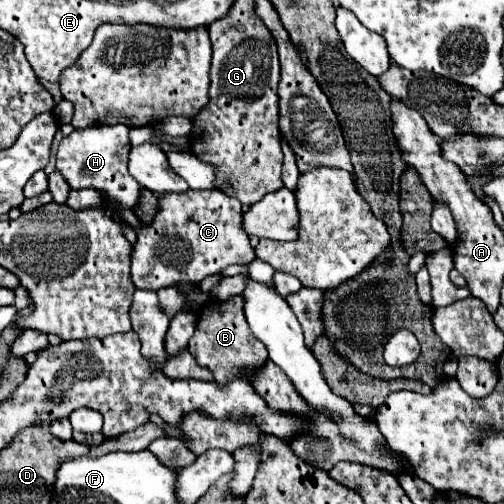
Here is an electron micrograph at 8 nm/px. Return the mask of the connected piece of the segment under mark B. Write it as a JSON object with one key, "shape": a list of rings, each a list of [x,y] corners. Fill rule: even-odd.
{"shape":[[[209,297],[209,301],[201,307],[197,313],[197,327],[195,335],[189,341],[189,353],[195,357],[195,361],[201,367],[207,367],[213,375],[217,385],[225,387],[229,381],[241,377],[249,381],[249,375],[257,373],[267,361],[267,349],[257,337],[253,337],[249,323],[245,321],[243,313],[243,301],[245,297],[229,297],[227,301],[219,301],[215,297]]]}

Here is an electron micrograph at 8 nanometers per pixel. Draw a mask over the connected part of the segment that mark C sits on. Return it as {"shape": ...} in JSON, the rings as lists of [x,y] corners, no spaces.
{"shape":[[[217,189],[161,193],[151,223],[137,227],[137,243],[131,255],[131,279],[135,287],[157,291],[179,283],[199,285],[205,277],[229,265],[253,261],[255,251],[241,229],[241,217],[241,203]]]}

